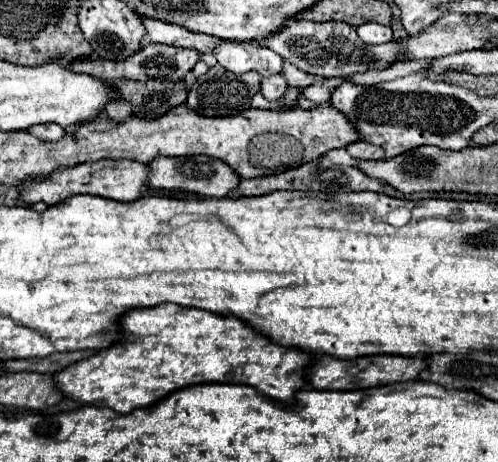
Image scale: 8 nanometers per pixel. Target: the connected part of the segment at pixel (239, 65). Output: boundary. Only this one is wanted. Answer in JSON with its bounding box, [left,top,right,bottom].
[216,43,284,77]

